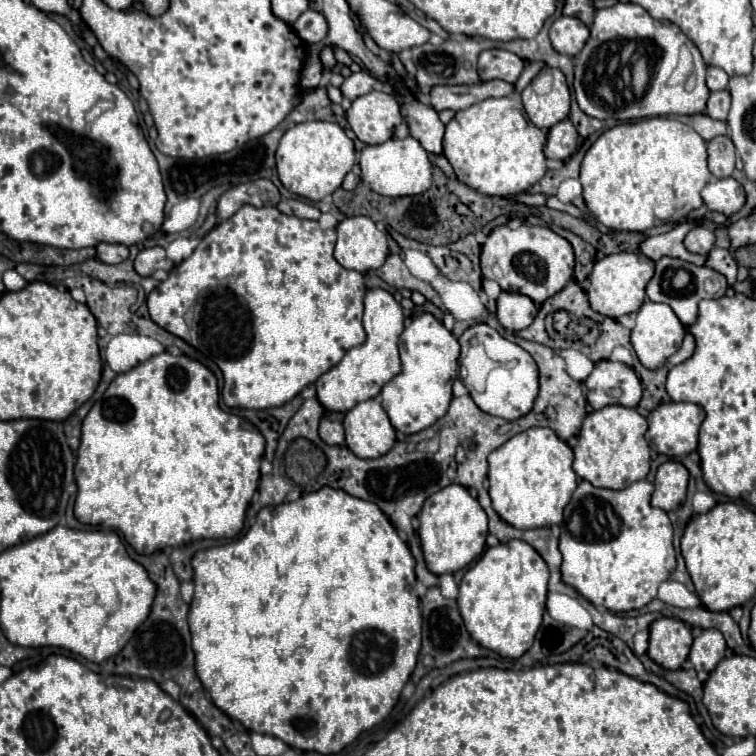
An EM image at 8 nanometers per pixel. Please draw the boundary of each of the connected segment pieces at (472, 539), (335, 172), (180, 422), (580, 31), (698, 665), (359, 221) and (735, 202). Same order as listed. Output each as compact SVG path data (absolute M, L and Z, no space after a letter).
M450 484L432 494L424 502L418 520L420 520L418 536L422 542L426 566L436 576L452 574L468 566L476 556L482 554L486 546L486 534L488 534L486 512L478 504L478 500L472 498L472 494L460 484Z
M302 122L286 130L276 150L278 178L286 190L312 202L322 200L342 186L344 176L354 166L354 142L336 122Z
M170 352L156 354L154 358L138 364L134 370L126 374L118 374L108 390L104 392L102 400L98 400L88 416L82 422L82 440L78 448L78 458L76 458L76 484L78 484L78 496L76 496L76 506L74 514L80 522L90 524L90 526L106 526L106 528L118 528L126 540L140 552L140 554L152 554L154 550L162 550L166 546L180 546L188 544L190 540L200 540L200 538L234 538L240 534L244 526L244 516L246 508L252 500L254 490L258 488L260 480L260 458L264 454L264 436L260 430L252 424L246 422L244 418L238 418L232 412L226 412L218 404L218 382L216 376L198 360L192 360L188 356L172 356Z
M560 16L550 26L550 40L554 50L566 56L576 56L582 50L588 36L590 36L588 26L574 16Z
M702 630L698 638L694 638L692 650L688 660L694 664L696 670L712 672L714 666L724 658L726 642L718 630Z
M368 216L344 218L338 226L338 242L334 248L334 258L344 268L356 272L378 270L388 256L386 234L376 228Z
M714 178L702 190L702 200L712 212L732 216L746 200L744 188L734 178Z

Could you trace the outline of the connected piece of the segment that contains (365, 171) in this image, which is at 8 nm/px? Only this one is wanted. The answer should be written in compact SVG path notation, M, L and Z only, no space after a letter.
M412 136L406 138L390 138L384 144L366 146L360 156L360 170L362 170L362 182L382 194L382 196L414 196L422 194L430 188L433 178L433 166L428 160L428 152L422 150L420 142Z

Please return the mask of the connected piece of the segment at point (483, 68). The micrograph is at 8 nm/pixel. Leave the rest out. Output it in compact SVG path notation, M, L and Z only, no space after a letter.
M484 50L478 58L480 80L504 80L514 84L524 70L524 60L508 50Z

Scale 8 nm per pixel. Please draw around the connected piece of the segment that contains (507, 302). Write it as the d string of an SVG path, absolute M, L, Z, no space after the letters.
M502 292L496 302L498 302L498 310L496 310L498 322L504 328L514 330L514 332L528 328L534 322L536 314L538 314L536 304L530 298L522 296L522 294Z

